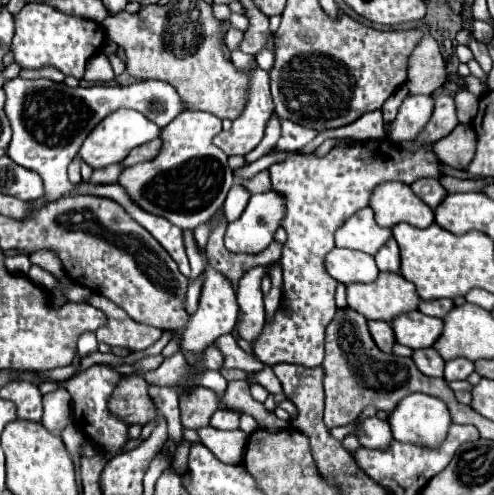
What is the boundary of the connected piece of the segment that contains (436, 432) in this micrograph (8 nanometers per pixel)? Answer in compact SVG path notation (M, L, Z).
M416 392L398 402L396 410L388 416L388 424L394 440L434 448L444 442L452 418L440 398Z

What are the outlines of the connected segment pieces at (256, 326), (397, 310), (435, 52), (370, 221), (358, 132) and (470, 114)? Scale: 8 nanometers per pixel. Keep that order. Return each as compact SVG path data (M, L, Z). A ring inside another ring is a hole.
M266 266L248 270L242 276L242 282L238 282L238 306L242 312L240 322L236 324L238 336L252 342L266 320L266 312L264 312L264 302L262 302L262 290L260 290L260 280L262 276L266 276Z
M380 272L378 278L370 284L360 284L360 282L358 284L348 284L346 286L346 296L348 296L348 306L352 310L358 310L368 320L386 320L386 322L390 322L398 314L416 310L418 302L420 302L420 298L416 294L416 286L412 282L408 282L398 272Z
M426 34L416 44L408 60L408 90L410 94L432 94L446 80L444 60L438 42Z
M362 208L336 230L334 240L338 248L376 254L390 236L392 230L378 226L374 222L374 212L370 208Z
M368 112L364 114L360 120L344 126L344 128L336 128L336 130L326 130L320 132L308 146L306 152L314 152L324 140L328 138L350 138L350 140L382 140L386 138L384 132L384 120L382 120L382 112Z
M460 90L456 94L456 110L458 110L458 120L462 124L470 124L478 112L478 96L466 90Z

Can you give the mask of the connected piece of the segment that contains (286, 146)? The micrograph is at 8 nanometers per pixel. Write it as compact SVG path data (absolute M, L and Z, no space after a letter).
M280 120L280 128L282 128L282 136L276 142L276 146L270 152L294 152L294 150L302 150L318 132L314 130L304 130L304 126L288 122L288 120Z

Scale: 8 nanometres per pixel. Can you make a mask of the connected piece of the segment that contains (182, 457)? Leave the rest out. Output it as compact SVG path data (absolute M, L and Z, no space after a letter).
M182 440L180 446L176 448L176 456L174 456L174 470L182 476L188 470L188 452L190 452L190 442Z

